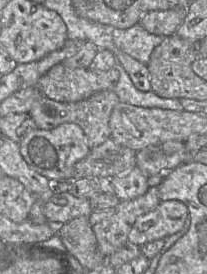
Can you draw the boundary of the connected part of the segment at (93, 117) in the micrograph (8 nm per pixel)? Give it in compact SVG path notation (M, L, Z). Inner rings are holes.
M103 90L78 102L59 102L44 95L34 103L29 111L29 116L34 120L38 129L53 129L63 123L79 125L86 138L88 146L95 148L110 138L109 118L113 108L120 102L114 90Z

